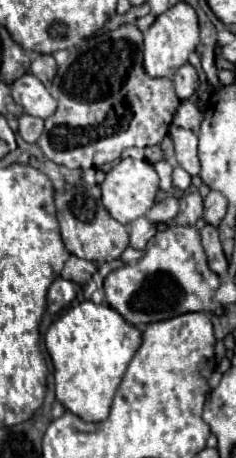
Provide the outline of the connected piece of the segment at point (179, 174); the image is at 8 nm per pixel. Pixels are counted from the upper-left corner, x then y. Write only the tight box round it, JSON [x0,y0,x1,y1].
[173,165,191,191]

